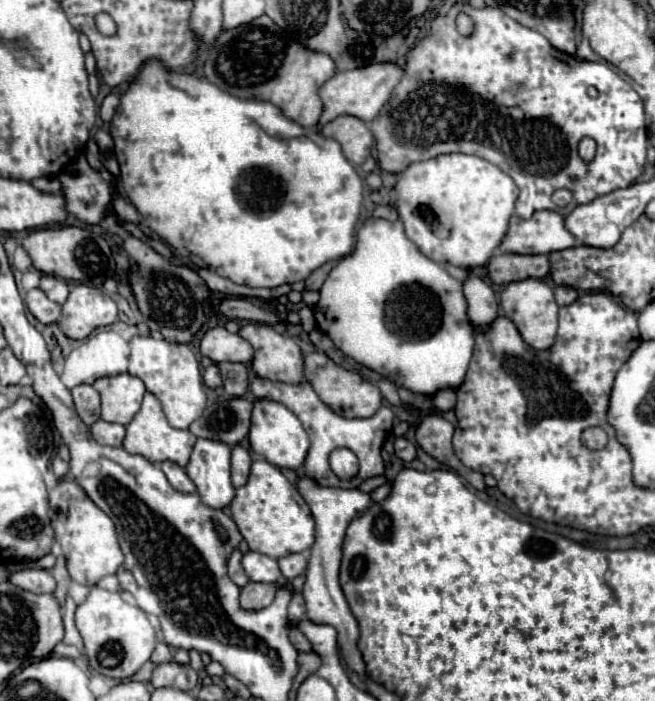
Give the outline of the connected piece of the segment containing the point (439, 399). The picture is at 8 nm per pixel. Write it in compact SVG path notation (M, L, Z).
M445 388L445 390L439 390L435 396L433 396L433 406L437 410L451 410L455 406L455 390L451 388Z

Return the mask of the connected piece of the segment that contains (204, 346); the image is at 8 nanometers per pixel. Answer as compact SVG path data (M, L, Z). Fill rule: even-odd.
M223 326L211 328L201 338L201 354L209 356L213 362L241 362L249 364L253 360L253 346L239 334L227 332Z

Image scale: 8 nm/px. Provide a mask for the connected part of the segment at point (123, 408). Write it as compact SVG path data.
M127 372L99 378L93 388L101 394L101 418L123 426L137 414L137 408L141 408L141 396L145 394L145 384Z

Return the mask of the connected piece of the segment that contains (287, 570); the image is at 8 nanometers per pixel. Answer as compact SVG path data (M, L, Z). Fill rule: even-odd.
M289 554L289 556L279 558L277 564L279 564L281 574L287 580L293 580L295 576L299 576L299 574L305 572L305 568L307 568L307 556L305 554Z

